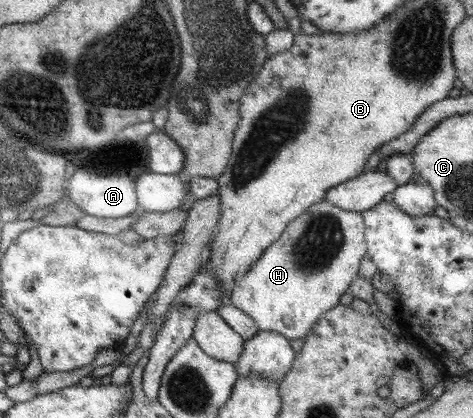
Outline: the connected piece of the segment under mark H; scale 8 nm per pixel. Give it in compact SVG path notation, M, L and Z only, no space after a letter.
M328 199L321 200L291 220L280 238L265 248L263 254L246 272L235 278L229 304L251 316L259 330L279 332L290 340L306 339L312 325L317 323L324 312L340 304L340 296L359 275L358 268L364 254L367 254L367 244L361 213L345 211L334 206Z

